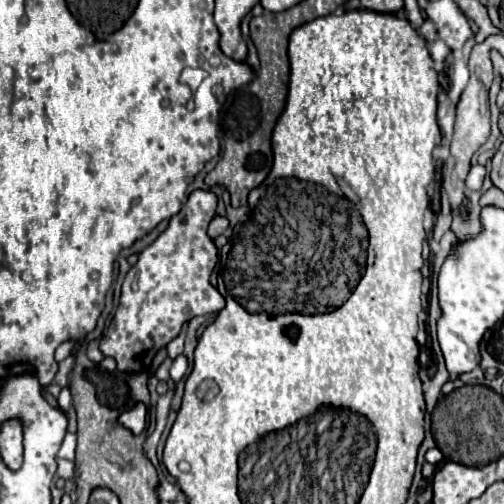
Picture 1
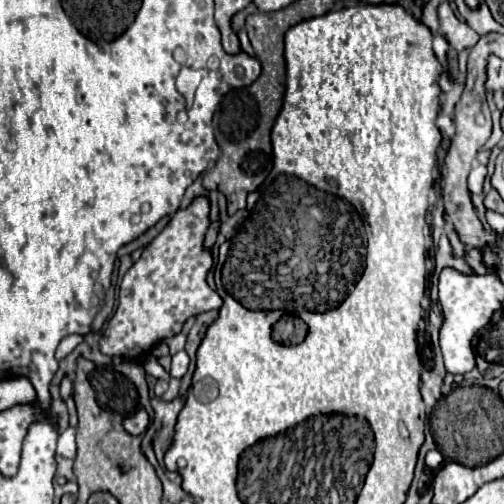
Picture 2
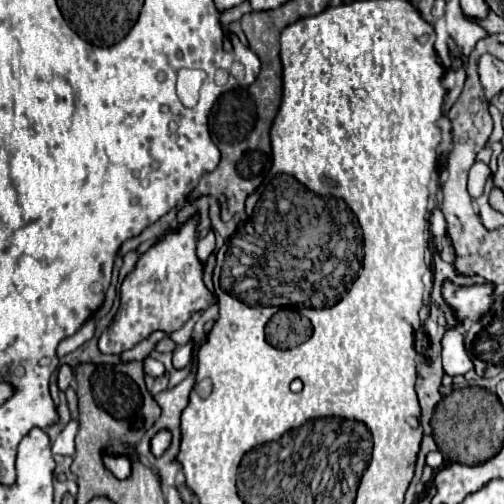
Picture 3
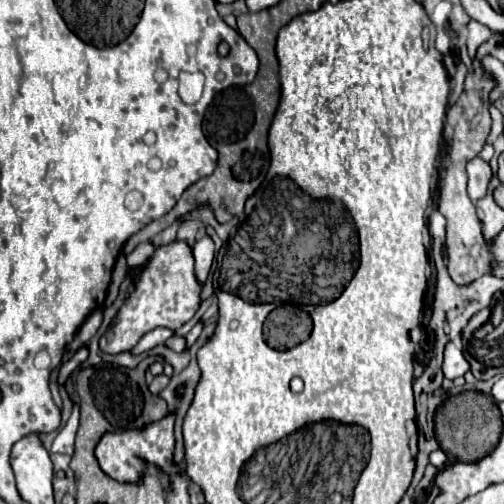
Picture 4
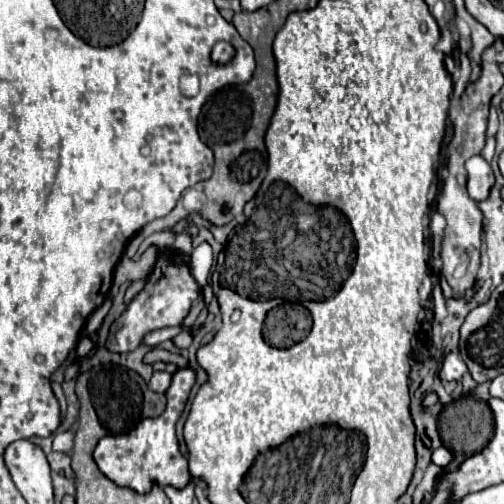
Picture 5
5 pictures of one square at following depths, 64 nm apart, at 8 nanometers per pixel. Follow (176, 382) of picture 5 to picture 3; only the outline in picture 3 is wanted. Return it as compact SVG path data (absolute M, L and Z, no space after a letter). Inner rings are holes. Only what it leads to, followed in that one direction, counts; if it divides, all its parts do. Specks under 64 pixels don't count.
M160 430L150 442L150 448L152 448L154 456L160 456L168 446L170 446L170 432L168 430ZM104 456L104 464L106 468L116 476L116 478L128 478L130 476L130 470L132 470L132 464L128 460L128 456Z

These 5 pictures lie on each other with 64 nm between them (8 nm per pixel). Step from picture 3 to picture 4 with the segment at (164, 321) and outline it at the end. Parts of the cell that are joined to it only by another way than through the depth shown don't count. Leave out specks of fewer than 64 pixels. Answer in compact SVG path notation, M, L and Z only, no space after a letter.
M174 240L170 244L164 244L164 246L156 248L154 254L148 258L148 262L136 272L134 290L126 296L126 302L118 310L118 314L114 318L114 326L110 330L110 338L100 338L100 348L104 352L108 352L108 354L128 352L138 344L138 340L146 332L150 332L150 330L154 330L158 326L164 326L164 328L170 328L170 330L180 328L200 308L200 294L202 294L202 284L198 282L198 278L194 274L194 256L192 256L192 248L188 246L188 242L186 240Z

